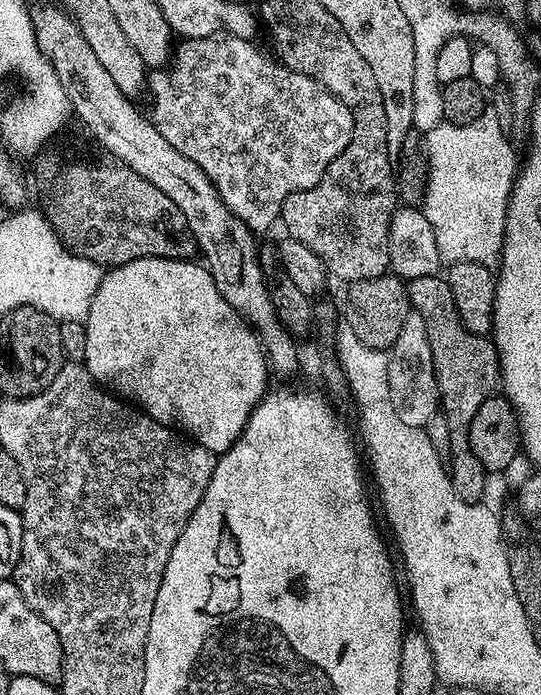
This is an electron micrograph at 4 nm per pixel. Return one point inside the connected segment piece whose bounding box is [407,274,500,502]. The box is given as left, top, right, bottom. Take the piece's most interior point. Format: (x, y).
(467, 368)

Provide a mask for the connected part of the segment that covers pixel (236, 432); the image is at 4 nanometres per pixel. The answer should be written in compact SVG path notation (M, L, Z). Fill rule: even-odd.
M147 256L109 267L103 273L101 285L98 286L97 293L94 294L93 301L90 303L89 318L83 325L86 330L86 354L82 363L97 384L119 394L125 401L131 402L141 412L144 412L150 418L154 418L159 424L179 430L185 437L195 440L197 444L206 446L206 450L211 452L217 454L228 452L230 446L234 446L234 442L240 437L244 427L248 425L250 414L259 406L265 392L269 391L268 376L270 377L270 369L259 335L253 331L247 320L243 320L234 311L230 302L226 302L226 298L222 298L211 272L203 263Z

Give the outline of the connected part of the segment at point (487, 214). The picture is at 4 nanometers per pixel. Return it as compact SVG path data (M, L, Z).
M486 110L473 124L450 124L441 122L426 134L426 139L428 141L428 189L424 195L422 210L426 214L430 226L434 226L434 238L438 242L438 246L441 250L452 248L451 259L453 261L465 260L466 262L478 262L482 266L495 269L500 262L500 252L504 249L506 214L508 213L510 194L512 193L512 187L516 181L516 173L518 171L518 156L516 160L516 152L512 149L514 144L510 139L509 133L506 131L505 125L502 123L502 120L500 124L499 118L492 113L492 110Z

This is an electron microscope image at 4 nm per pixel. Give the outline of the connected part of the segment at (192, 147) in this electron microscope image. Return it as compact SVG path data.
M227 34L203 36L197 40L181 39L175 45L170 66L155 69L147 77L146 97L148 96L149 110L147 109L147 111L150 113L152 125L160 131L162 138L166 138L166 142L170 142L170 146L174 146L174 150L186 154L186 158L190 158L190 162L198 162L198 166L202 166L206 178L210 178L210 182L214 182L222 202L226 202L228 209L247 228L251 228L257 234L263 234L272 223L280 220L280 211L286 198L295 192L314 187L322 178L326 166L330 166L330 162L334 162L334 158L338 158L338 154L342 154L342 150L346 150L352 133L352 115L337 96L330 95L318 82L314 82L309 76L303 76L301 72L292 72L273 59L271 55L263 56L254 45L252 40L243 40Z

